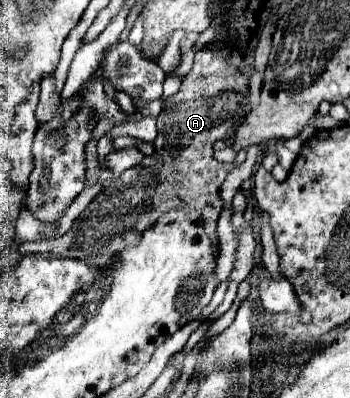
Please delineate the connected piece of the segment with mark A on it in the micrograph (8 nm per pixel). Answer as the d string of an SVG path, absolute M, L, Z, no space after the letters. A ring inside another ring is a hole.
M198 50L192 70L182 80L182 88L166 98L164 110L158 116L156 154L146 156L140 166L126 170L118 180L104 182L92 204L74 220L64 236L46 242L24 242L20 254L48 252L58 258L78 258L90 262L90 266L102 266L112 260L110 254L116 254L122 246L134 244L150 222L156 222L166 210L178 206L178 202L194 206L202 218L206 218L210 238L218 242L216 220L222 210L220 184L234 166L220 164L214 158L212 144L236 132L246 116L246 108L248 76L216 50Z

